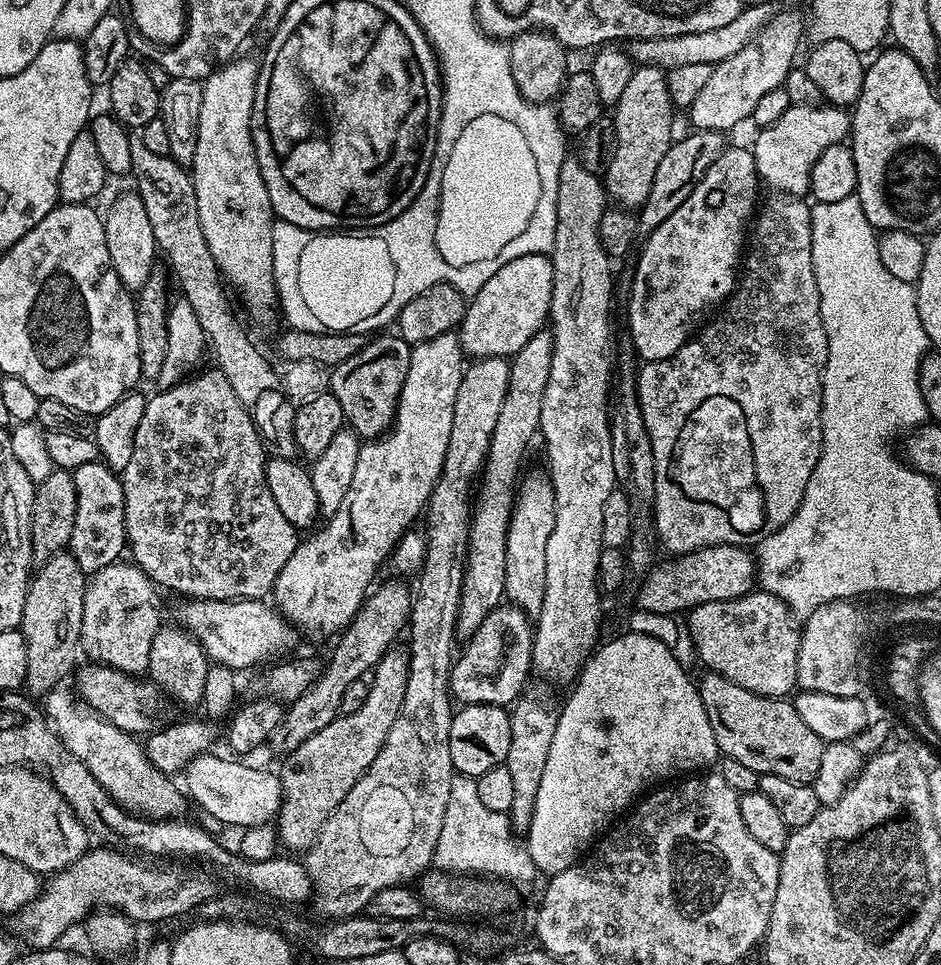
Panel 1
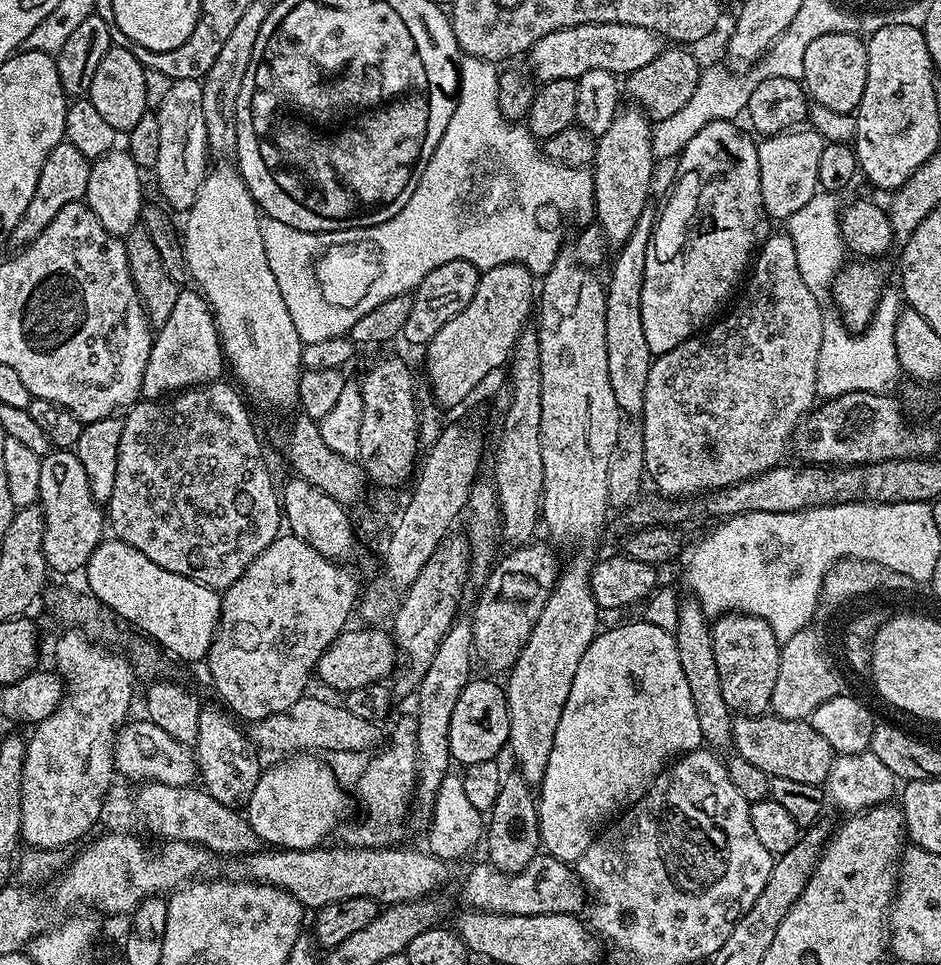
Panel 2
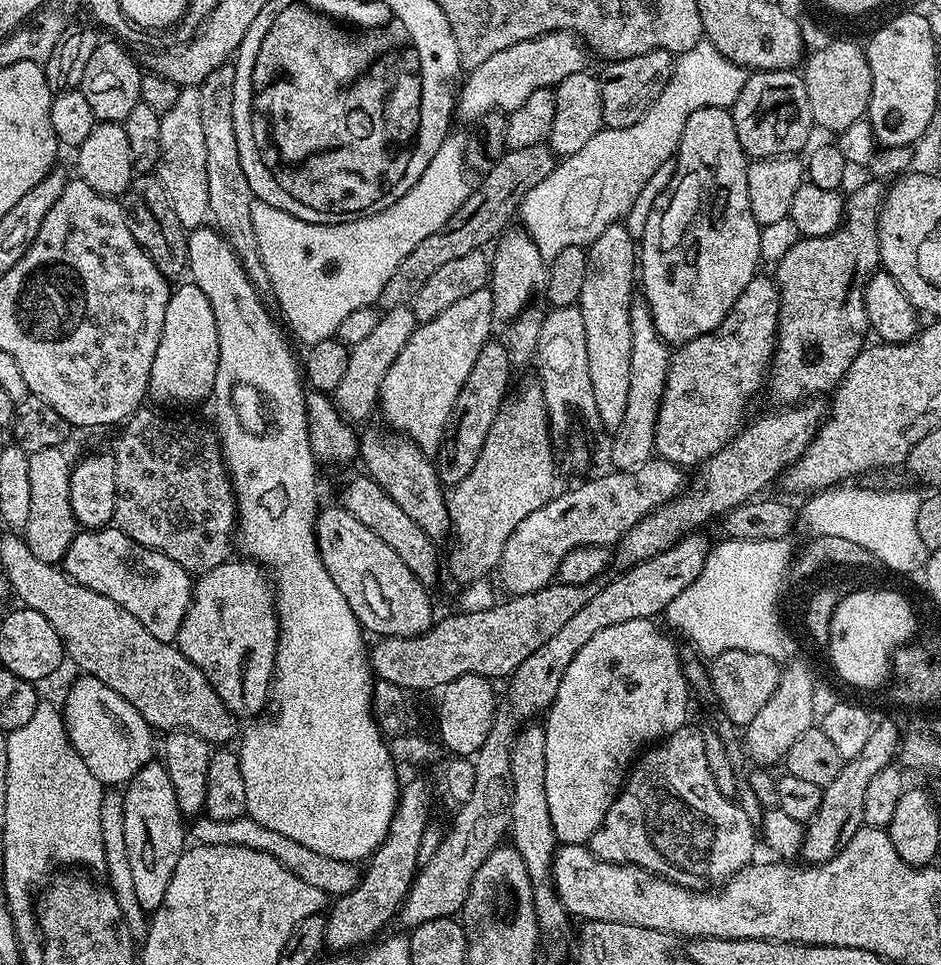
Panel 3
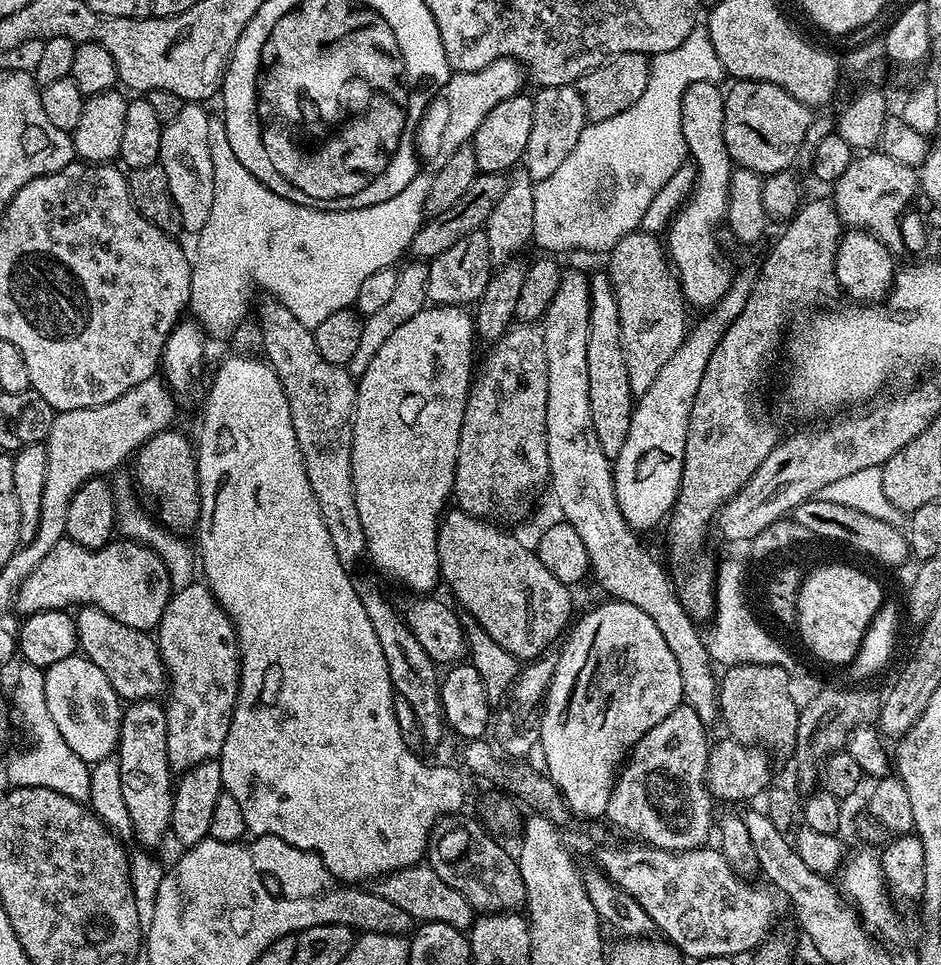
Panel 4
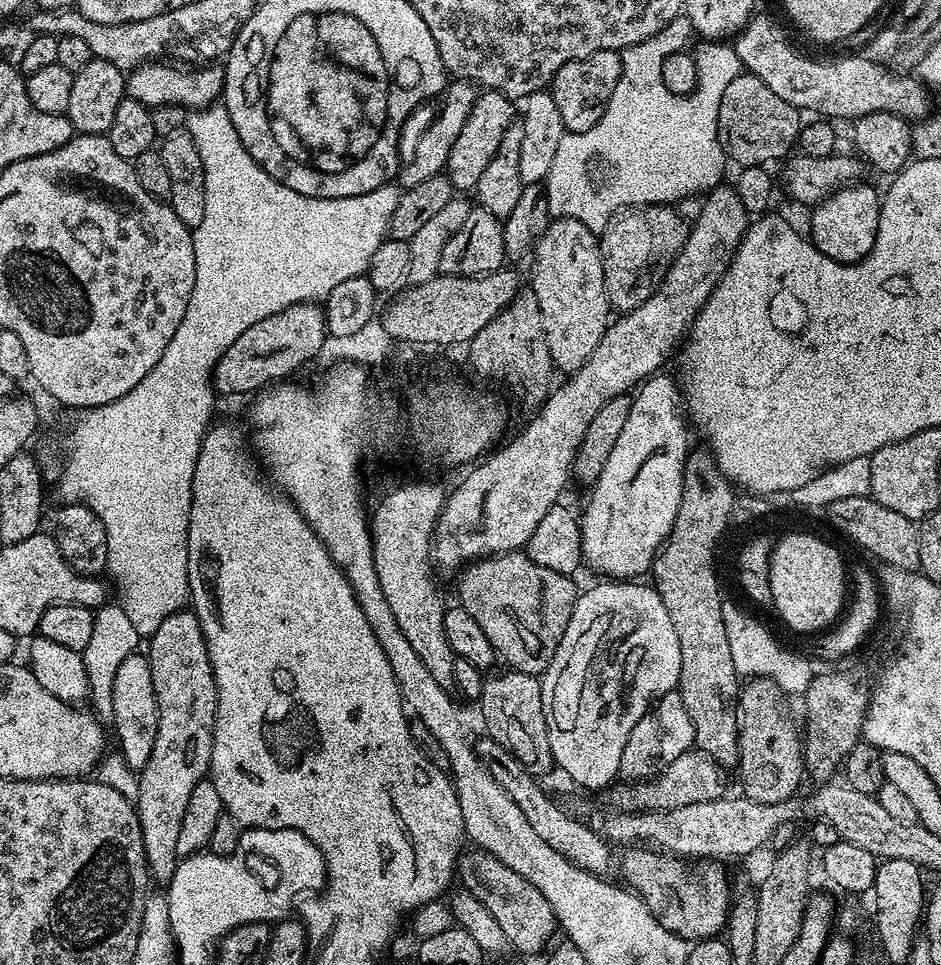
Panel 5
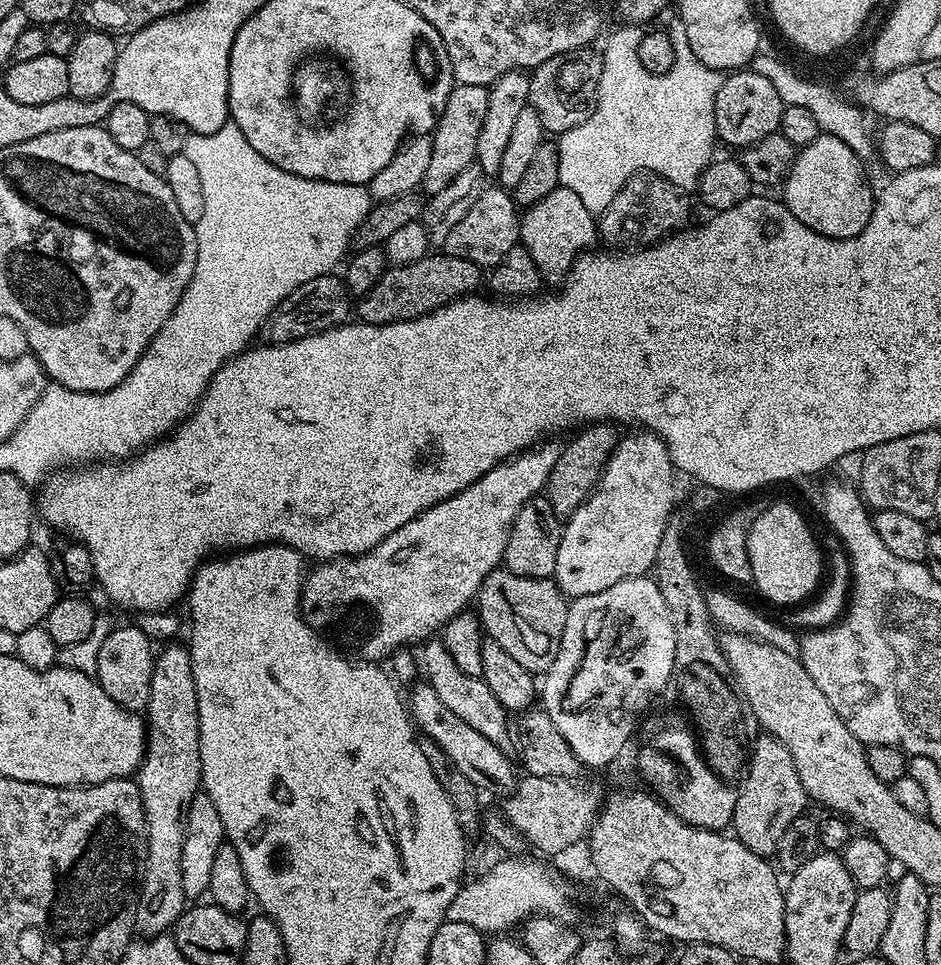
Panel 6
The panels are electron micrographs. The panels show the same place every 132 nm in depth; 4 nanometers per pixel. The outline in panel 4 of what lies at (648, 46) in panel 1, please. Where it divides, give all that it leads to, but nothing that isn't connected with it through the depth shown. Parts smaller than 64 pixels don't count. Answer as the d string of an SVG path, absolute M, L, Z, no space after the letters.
M507 58L490 62L490 66L482 66L482 70L452 72L442 89L442 97L444 96L445 102L448 103L448 117L445 118L444 129L440 132L440 149L436 152L437 161L449 160L454 154L454 150L465 147L478 130L478 126L482 126L482 118L486 118L486 114L490 114L490 110L494 110L494 106L498 106L498 102L506 102L506 98L517 95L523 89L520 87L523 86L524 80L526 84L525 69L516 61Z

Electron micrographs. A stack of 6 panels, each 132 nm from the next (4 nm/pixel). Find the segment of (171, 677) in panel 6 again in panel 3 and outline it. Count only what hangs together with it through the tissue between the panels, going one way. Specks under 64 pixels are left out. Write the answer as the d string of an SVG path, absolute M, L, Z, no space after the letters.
M229 558L225 564L195 577L192 601L174 644L206 676L232 715L256 718L270 700L280 622L276 618L274 584L269 573L247 558L236 559Z

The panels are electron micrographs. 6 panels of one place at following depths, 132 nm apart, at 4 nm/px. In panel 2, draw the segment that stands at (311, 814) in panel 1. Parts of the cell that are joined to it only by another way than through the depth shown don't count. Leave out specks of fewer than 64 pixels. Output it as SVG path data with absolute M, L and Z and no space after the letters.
M449 535L434 550L426 566L422 566L418 578L414 578L414 586L410 586L396 610L396 615L390 621L390 635L396 641L397 653L403 657L390 684L393 697L411 697L415 693L426 670L430 670L430 662L434 662L434 654L446 630L450 630L450 626L458 618L459 612L456 611L459 610L460 599L464 596L464 583L467 585L470 580L470 551L467 539L463 535L456 535Z

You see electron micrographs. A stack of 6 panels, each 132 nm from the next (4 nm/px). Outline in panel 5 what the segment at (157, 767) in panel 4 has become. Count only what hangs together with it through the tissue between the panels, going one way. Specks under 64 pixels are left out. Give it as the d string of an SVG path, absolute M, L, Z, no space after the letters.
M130 653L119 664L113 682L112 705L114 707L112 728L117 738L120 739L118 750L124 756L129 768L142 769L150 758L150 750L154 744L154 734L158 724L154 678L150 674L147 657L143 653Z

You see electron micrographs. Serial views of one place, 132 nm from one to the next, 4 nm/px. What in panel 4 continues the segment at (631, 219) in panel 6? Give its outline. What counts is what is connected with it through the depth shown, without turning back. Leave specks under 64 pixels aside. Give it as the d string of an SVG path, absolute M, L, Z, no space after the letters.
M645 230L626 234L607 253L606 271L612 283L612 292L618 302L620 337L628 367L628 377L633 393L650 390L654 378L670 358L674 350L682 346L686 335L684 308L686 301L680 293L680 281L666 255L665 245Z

